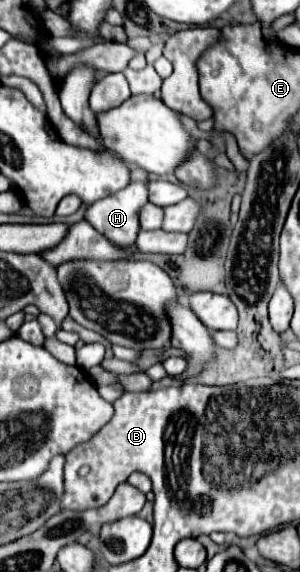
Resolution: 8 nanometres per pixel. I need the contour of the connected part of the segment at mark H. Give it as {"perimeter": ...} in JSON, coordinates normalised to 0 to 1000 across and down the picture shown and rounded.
{"perimeter":[[[433,320],[420,330],[320,351],[287,369],[287,386],[380,428],[447,428],[467,404],[460,365],[493,355],[487,320]]]}

